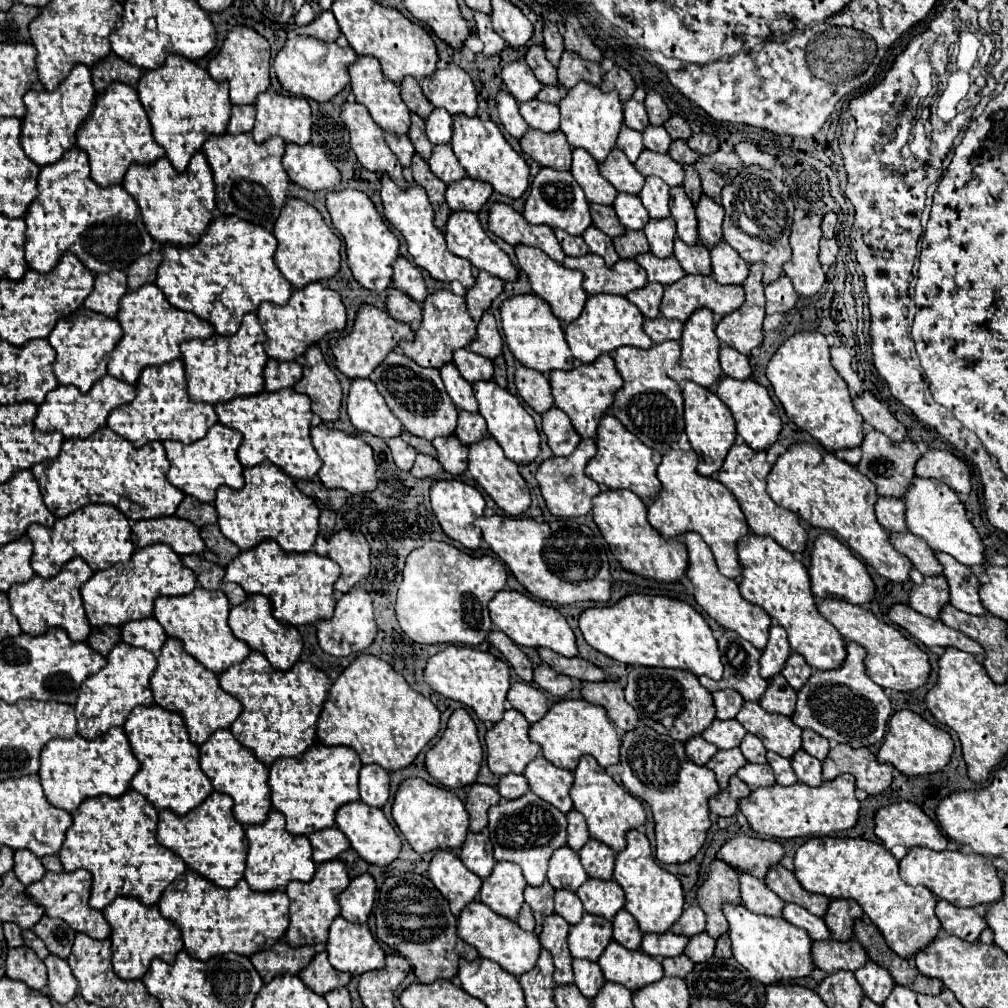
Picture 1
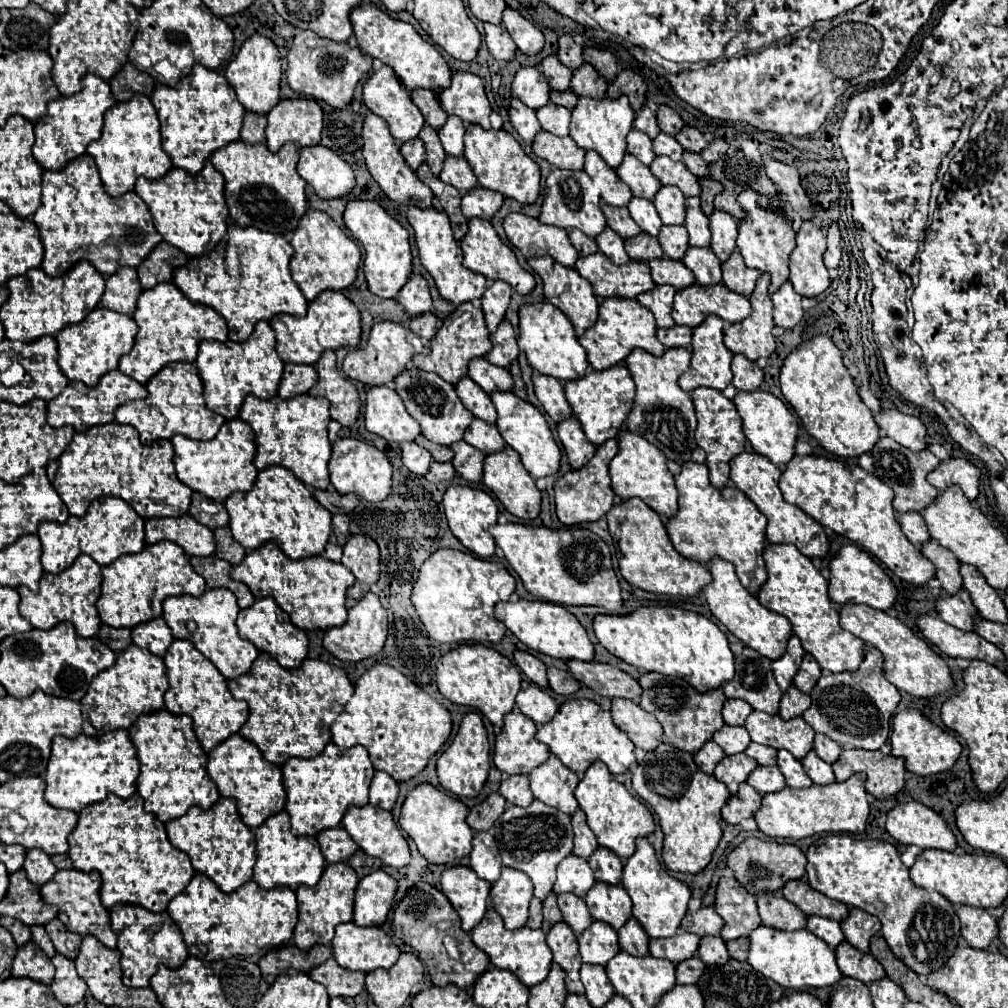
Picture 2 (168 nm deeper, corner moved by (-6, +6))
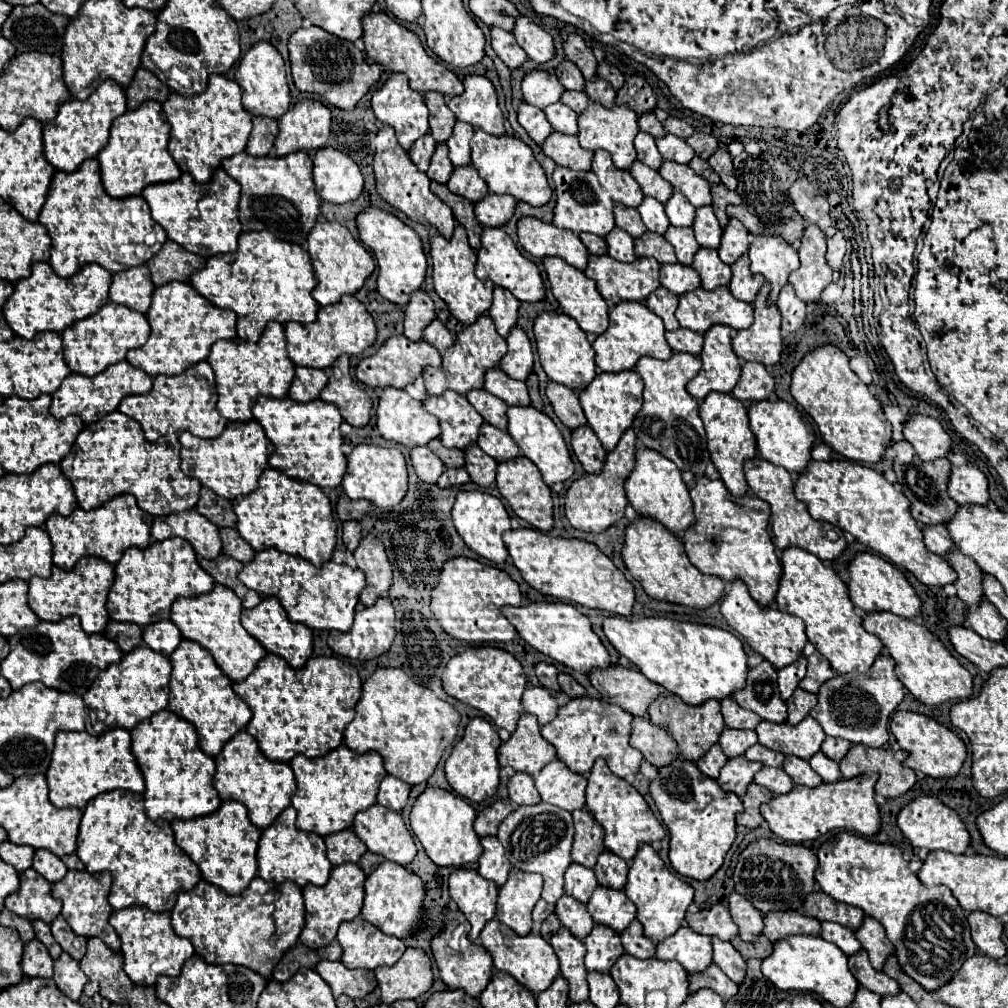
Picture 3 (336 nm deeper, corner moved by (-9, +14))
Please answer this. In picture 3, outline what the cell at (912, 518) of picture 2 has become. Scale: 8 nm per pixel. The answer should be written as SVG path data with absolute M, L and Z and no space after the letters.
M927 524L927 526L923 526L923 542L931 552L935 552L939 556L943 556L943 554L947 554L949 550L955 548L953 540L947 534L945 524Z

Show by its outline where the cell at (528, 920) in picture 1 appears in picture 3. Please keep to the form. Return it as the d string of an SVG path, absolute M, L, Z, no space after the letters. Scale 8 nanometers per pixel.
M539 898L539 902L533 908L533 930L537 930L541 926L541 922L555 910L555 904L545 902L543 898Z

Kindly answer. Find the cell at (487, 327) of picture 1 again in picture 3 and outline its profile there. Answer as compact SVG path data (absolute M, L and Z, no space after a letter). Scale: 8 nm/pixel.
M513 326L507 336L507 354L501 358L501 370L505 370L515 380L525 380L533 368L533 350L527 334Z

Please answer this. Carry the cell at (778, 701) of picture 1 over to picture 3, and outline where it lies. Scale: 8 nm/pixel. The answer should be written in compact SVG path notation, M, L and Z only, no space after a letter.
M797 688L797 690L793 692L793 696L787 700L787 706L789 706L787 722L789 722L789 724L799 724L799 722L809 714L809 710L811 710L815 704L817 704L817 696L815 696L815 694Z

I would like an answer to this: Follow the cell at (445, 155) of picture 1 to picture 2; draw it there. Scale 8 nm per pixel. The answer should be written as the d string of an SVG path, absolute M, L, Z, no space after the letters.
M452 156L446 158L444 168L440 172L440 180L454 186L460 194L466 194L478 186L478 180L474 178L474 172L466 164L466 160L464 158L452 158Z

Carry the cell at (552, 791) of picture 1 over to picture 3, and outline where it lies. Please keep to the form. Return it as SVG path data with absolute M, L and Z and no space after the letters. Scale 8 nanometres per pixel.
M557 758L535 776L535 788L541 794L541 800L567 812L573 812L585 804L585 786L585 776L569 770Z

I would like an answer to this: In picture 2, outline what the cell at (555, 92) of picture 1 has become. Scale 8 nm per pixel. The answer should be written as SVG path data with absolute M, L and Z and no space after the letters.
M570 90L568 92L552 92L550 100L554 104L558 104L558 106L564 106L564 108L572 110L576 106L576 102L578 102L578 96L574 92L570 92Z

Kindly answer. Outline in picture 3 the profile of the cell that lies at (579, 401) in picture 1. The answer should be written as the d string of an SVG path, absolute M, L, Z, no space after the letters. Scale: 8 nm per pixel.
M625 370L621 374L597 374L587 390L579 392L579 402L583 406L587 424L597 434L605 450L613 450L617 446L621 434L631 426L635 414L643 406L643 382L635 370Z

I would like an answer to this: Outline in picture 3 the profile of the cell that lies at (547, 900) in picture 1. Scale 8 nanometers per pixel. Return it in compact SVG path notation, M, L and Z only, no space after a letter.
M553 912L553 914L551 914L551 916L541 924L539 932L541 932L541 936L545 936L545 940L549 940L549 938L551 938L551 934L555 934L559 928L561 928L561 922L559 922L557 914Z

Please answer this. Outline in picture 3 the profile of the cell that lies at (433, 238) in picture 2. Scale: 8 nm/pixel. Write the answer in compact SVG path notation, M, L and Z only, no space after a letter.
M455 224L453 236L447 240L441 236L437 230L431 238L431 258L433 258L433 282L435 282L435 292L439 294L441 300L449 306L451 314L461 320L463 324L475 322L479 314L485 314L491 306L491 292L493 292L493 282L479 280L473 274L473 258L475 252L469 246L465 238L465 228L461 224Z

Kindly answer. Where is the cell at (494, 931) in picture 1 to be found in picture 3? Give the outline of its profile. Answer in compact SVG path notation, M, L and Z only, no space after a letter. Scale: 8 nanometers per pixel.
M493 918L485 924L485 928L479 936L479 942L491 952L493 966L497 970L509 972L515 980L519 980L523 986L527 986L533 994L547 990L547 986L551 986L553 978L559 974L559 960L557 960L551 944L539 932L529 932L527 936L519 936L509 926L505 926L497 918Z

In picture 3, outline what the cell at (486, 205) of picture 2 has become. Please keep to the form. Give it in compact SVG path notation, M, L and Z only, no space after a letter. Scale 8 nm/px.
M487 194L475 202L475 216L483 226L503 226L515 208L515 198L509 194Z

